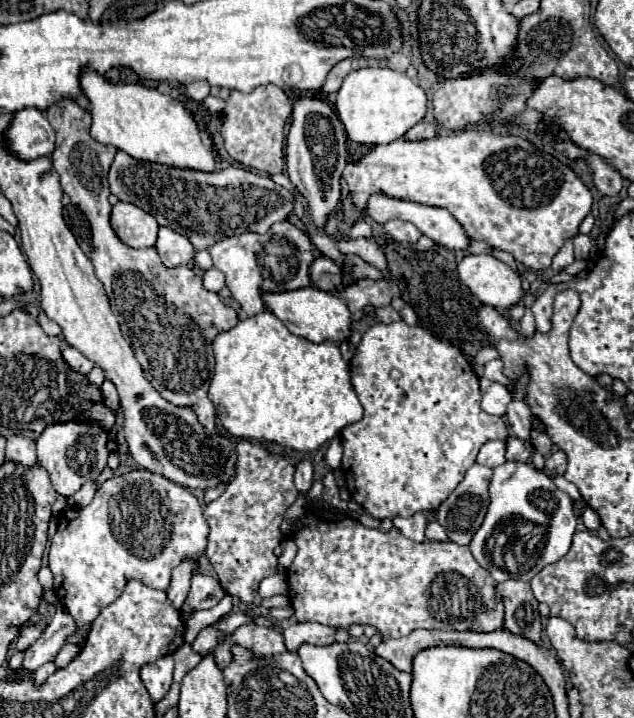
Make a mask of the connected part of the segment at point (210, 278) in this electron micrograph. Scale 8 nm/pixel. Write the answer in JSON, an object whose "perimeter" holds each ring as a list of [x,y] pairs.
{"perimeter":[[[209,268],[205,274],[203,274],[203,288],[209,290],[209,292],[221,292],[225,286],[225,280],[223,280],[223,274],[215,268]]]}

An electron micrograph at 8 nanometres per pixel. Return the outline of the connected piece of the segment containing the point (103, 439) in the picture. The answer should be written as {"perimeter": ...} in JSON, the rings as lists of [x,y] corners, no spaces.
{"perimeter":[[[53,424],[51,428],[45,428],[45,432],[37,438],[37,458],[39,458],[39,466],[49,472],[51,486],[55,488],[55,492],[63,498],[71,498],[77,490],[81,490],[85,482],[95,482],[103,472],[103,468],[107,466],[107,458],[109,458],[107,434],[99,432],[95,424]]]}

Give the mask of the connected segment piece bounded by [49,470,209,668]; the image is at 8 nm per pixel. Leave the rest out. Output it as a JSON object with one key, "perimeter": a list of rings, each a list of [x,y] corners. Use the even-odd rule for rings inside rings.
{"perimeter":[[[133,470],[121,476],[113,476],[107,480],[95,494],[93,502],[85,508],[67,508],[57,520],[57,534],[51,540],[49,548],[49,570],[55,578],[55,594],[67,608],[67,612],[75,618],[75,632],[67,638],[65,646],[59,650],[55,664],[57,668],[65,668],[81,650],[81,642],[87,640],[89,628],[99,612],[117,600],[123,584],[129,578],[137,578],[149,588],[167,590],[171,580],[171,572],[185,558],[199,562],[207,548],[207,520],[203,518],[203,510],[199,500],[183,486],[173,484],[171,480],[153,474],[149,470]]]}

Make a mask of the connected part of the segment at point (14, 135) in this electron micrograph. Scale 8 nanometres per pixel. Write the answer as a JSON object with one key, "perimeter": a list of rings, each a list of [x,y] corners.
{"perimeter":[[[37,108],[17,112],[3,136],[9,152],[23,162],[51,156],[55,148],[55,132],[47,116]]]}

